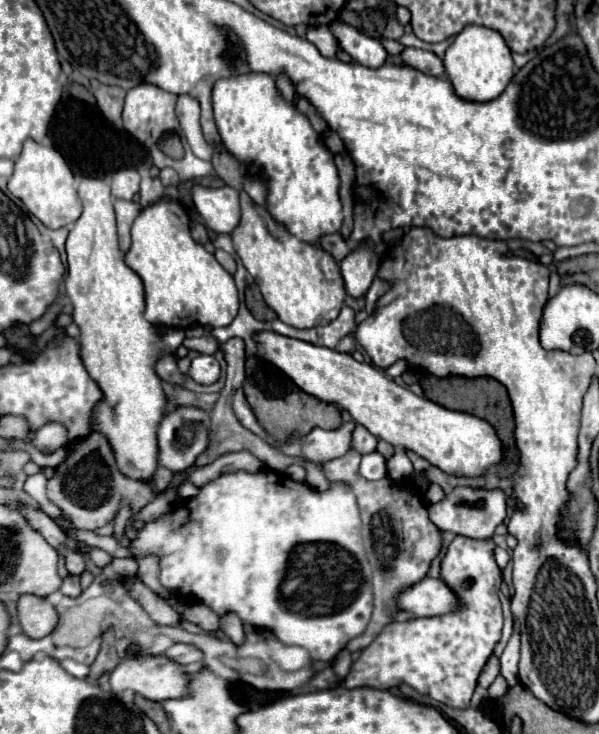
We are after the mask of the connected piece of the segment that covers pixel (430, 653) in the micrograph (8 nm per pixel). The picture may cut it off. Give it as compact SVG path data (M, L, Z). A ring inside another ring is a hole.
M456 536L442 558L440 580L452 588L454 596L460 600L460 608L444 616L412 618L384 626L376 640L364 648L360 658L352 664L350 674L344 678L344 686L390 690L408 684L440 704L458 710L468 708L478 676L500 642L504 624L498 598L502 572L492 556L494 548L494 540L468 540L466 536Z

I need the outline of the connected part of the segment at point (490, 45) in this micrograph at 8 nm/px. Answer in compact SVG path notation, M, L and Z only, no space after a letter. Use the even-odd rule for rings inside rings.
M466 26L454 38L444 54L444 68L454 92L470 102L490 102L498 98L514 76L514 62L504 38L498 32L482 26Z

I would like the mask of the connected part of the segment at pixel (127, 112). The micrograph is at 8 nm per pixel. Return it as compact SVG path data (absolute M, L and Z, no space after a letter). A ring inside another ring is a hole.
M140 84L128 90L122 112L124 128L144 146L158 142L166 132L178 132L174 114L176 96L152 84Z

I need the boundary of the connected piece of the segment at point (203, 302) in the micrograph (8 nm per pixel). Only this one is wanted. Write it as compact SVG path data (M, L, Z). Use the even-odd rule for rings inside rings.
M158 200L140 212L132 226L132 246L126 252L126 264L144 282L144 318L154 326L186 328L190 322L228 326L238 312L234 278L218 264L214 254L192 240L188 214L178 202Z

